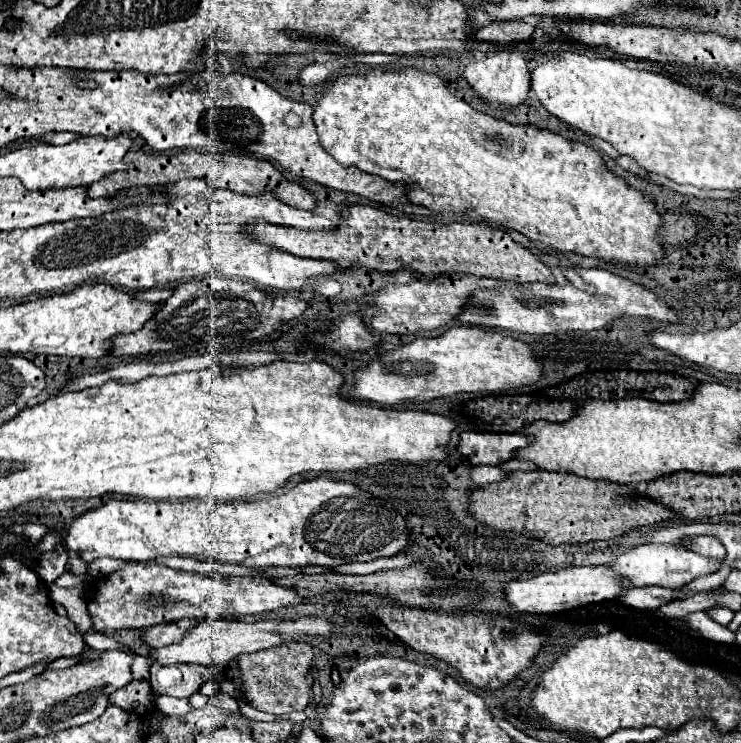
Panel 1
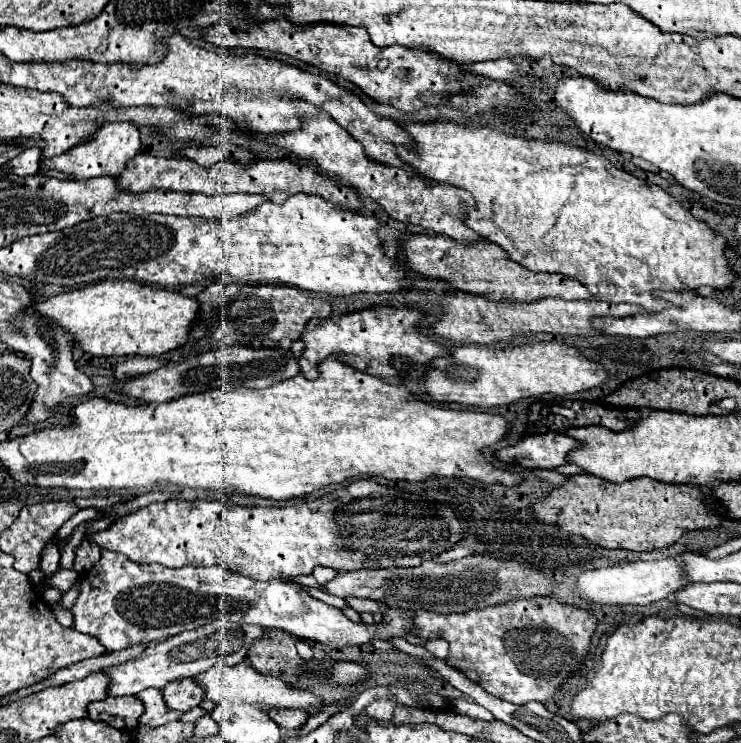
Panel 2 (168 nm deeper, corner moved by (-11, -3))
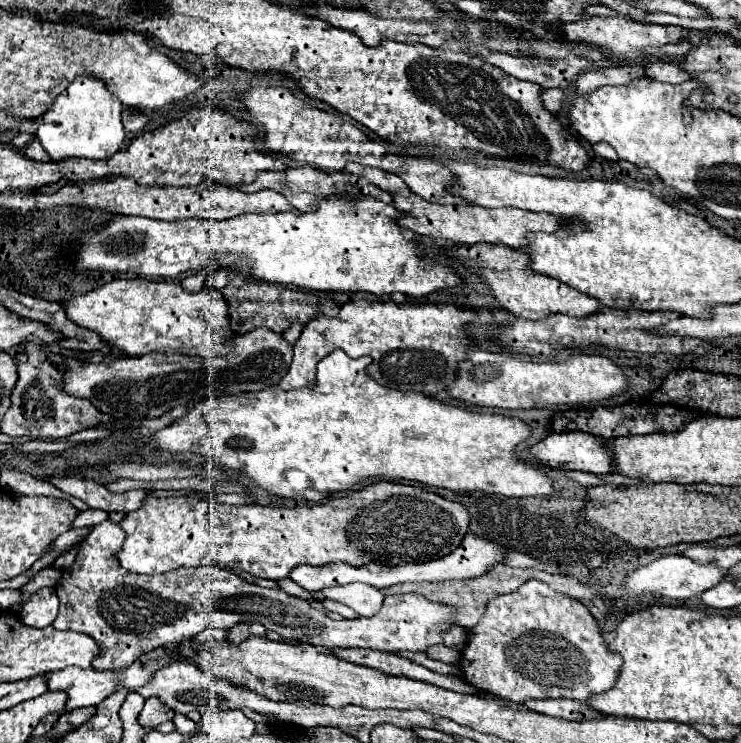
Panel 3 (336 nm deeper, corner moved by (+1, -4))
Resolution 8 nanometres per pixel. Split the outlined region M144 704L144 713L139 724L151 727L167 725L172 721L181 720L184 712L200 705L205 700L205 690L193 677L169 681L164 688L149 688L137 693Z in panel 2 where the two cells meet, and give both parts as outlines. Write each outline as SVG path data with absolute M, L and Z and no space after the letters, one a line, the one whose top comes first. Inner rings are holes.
M193 677L169 681L164 688L161 688L161 692L166 706L177 712L188 712L206 699L205 690Z
M149 688L137 693L137 697L144 704L144 713L139 718L139 724L151 727L167 725L172 721L181 720L184 712L177 712L166 706L161 689Z

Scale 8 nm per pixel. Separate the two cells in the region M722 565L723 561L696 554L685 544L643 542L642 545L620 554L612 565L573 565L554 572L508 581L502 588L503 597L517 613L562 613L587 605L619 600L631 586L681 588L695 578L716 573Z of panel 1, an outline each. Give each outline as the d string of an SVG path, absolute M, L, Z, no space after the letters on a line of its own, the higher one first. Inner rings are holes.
M643 542L642 545L630 548L627 552L620 554L612 562L613 570L621 573L627 583L632 587L662 586L681 588L688 582L708 574L714 574L721 569L723 561L703 557L688 549L682 544L654 544Z
M612 565L568 566L562 570L522 577L503 586L503 597L517 613L551 614L571 611L606 601L619 600L631 587Z

